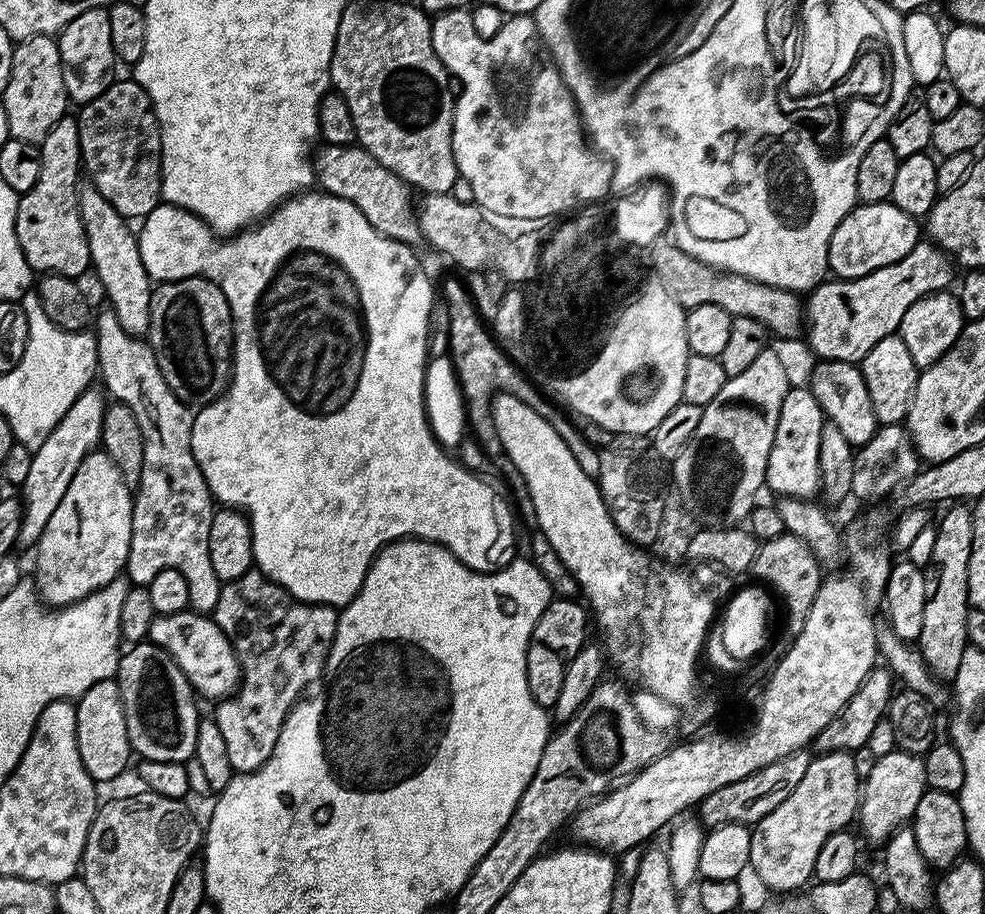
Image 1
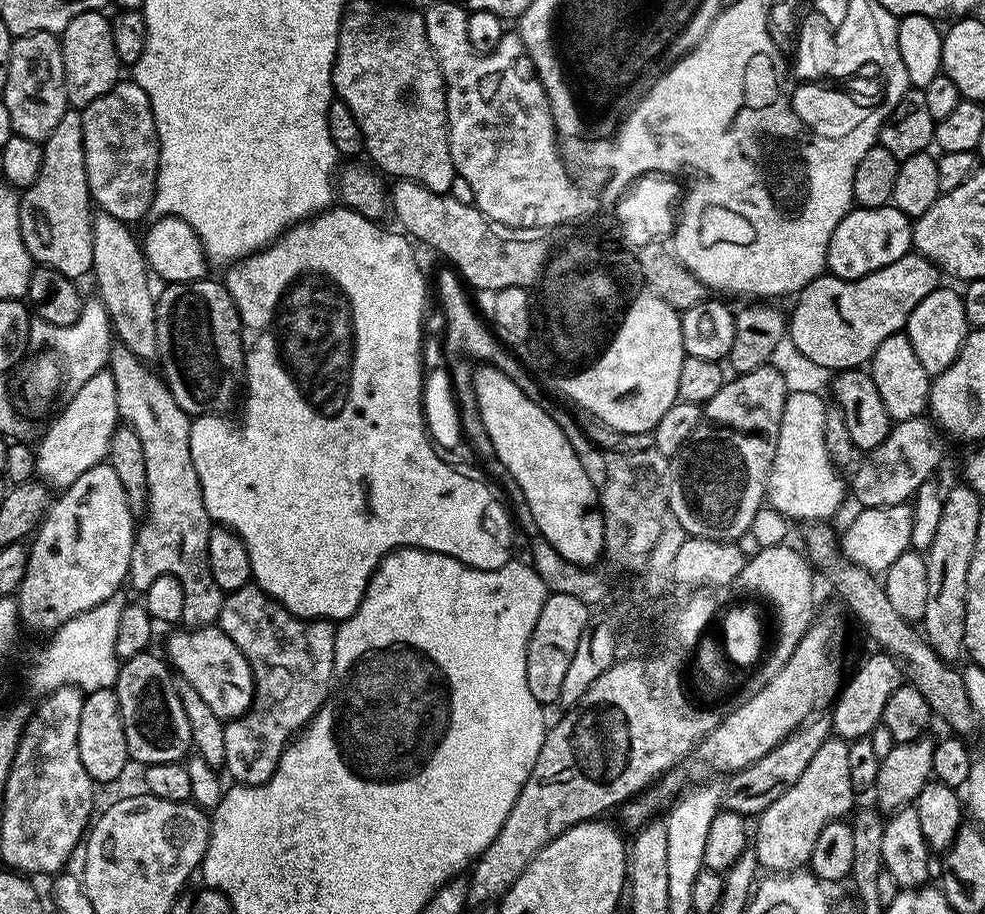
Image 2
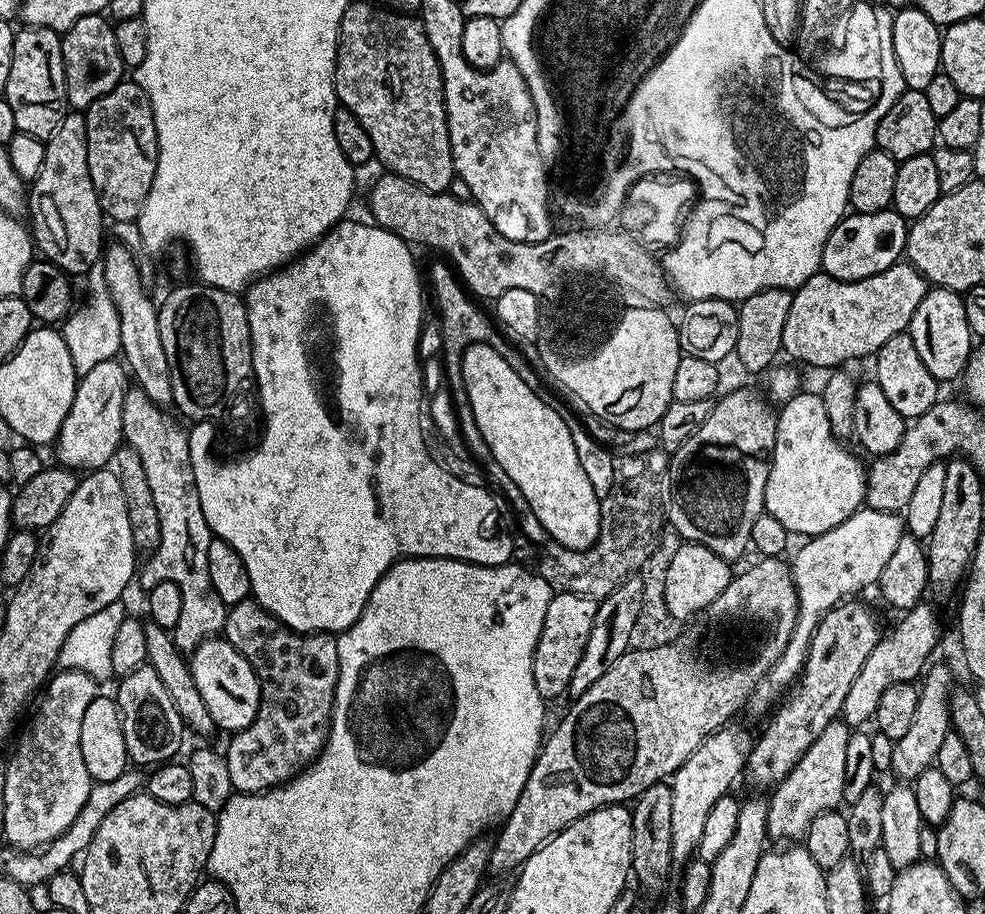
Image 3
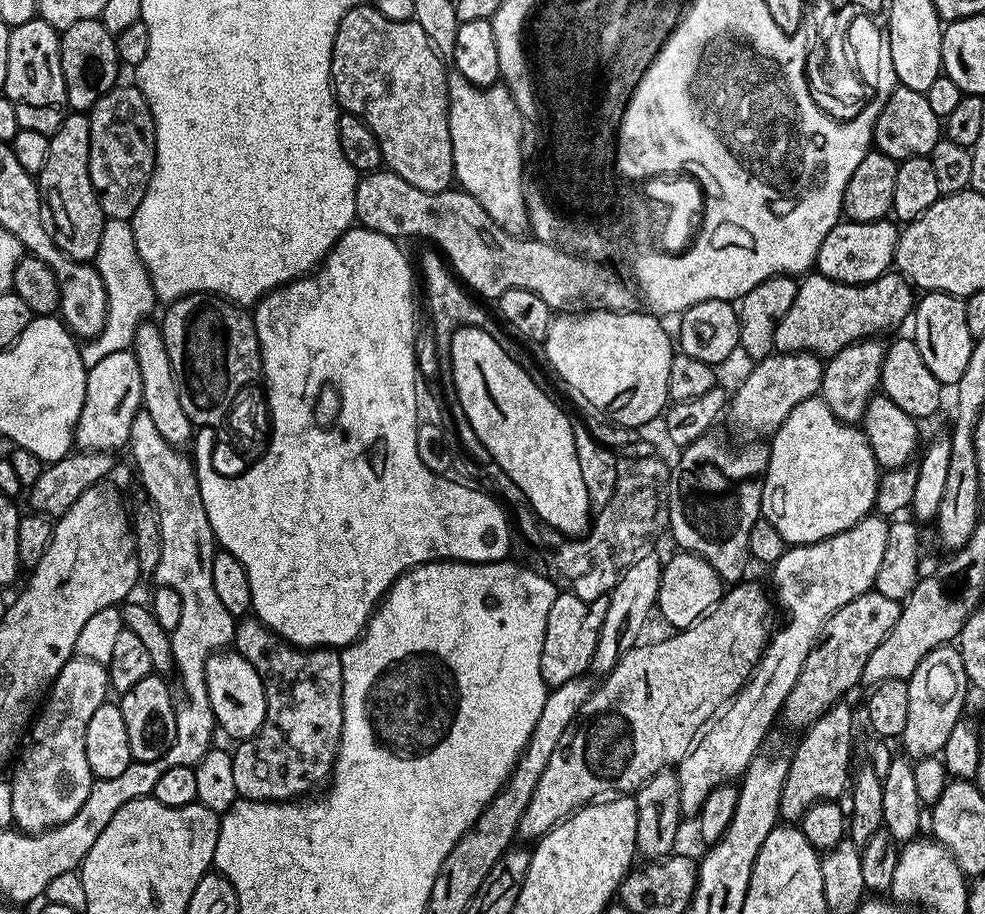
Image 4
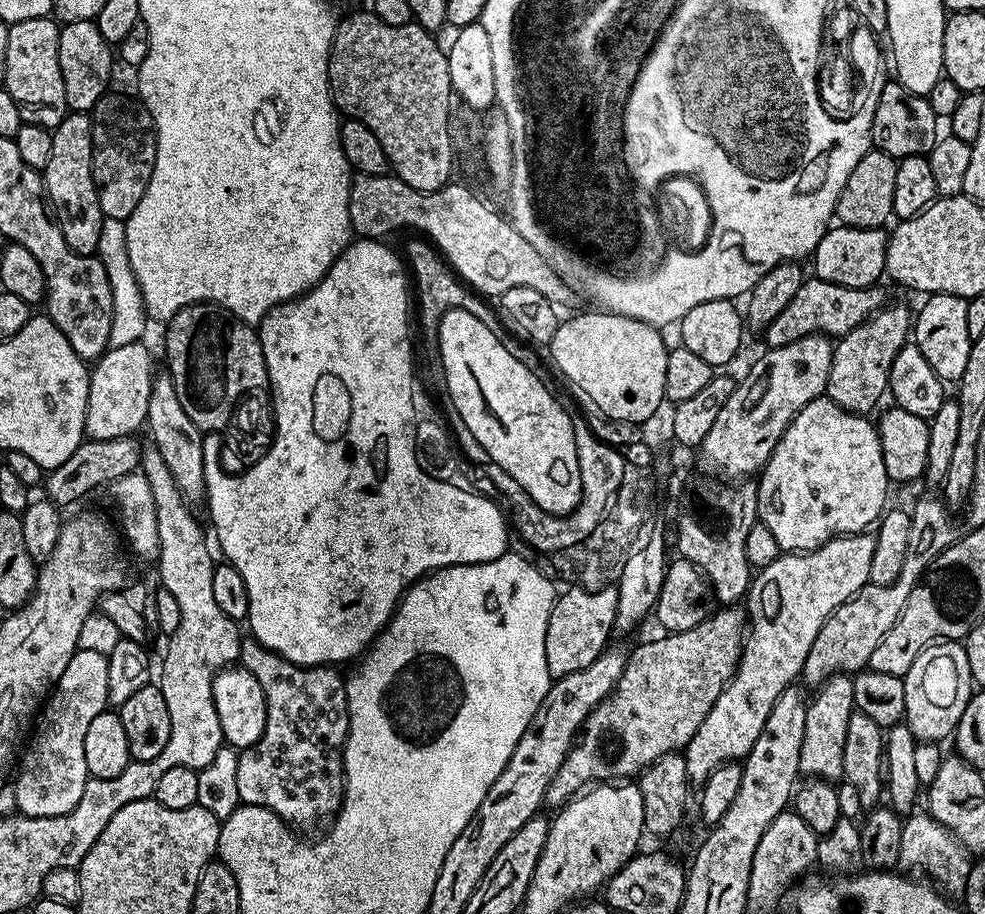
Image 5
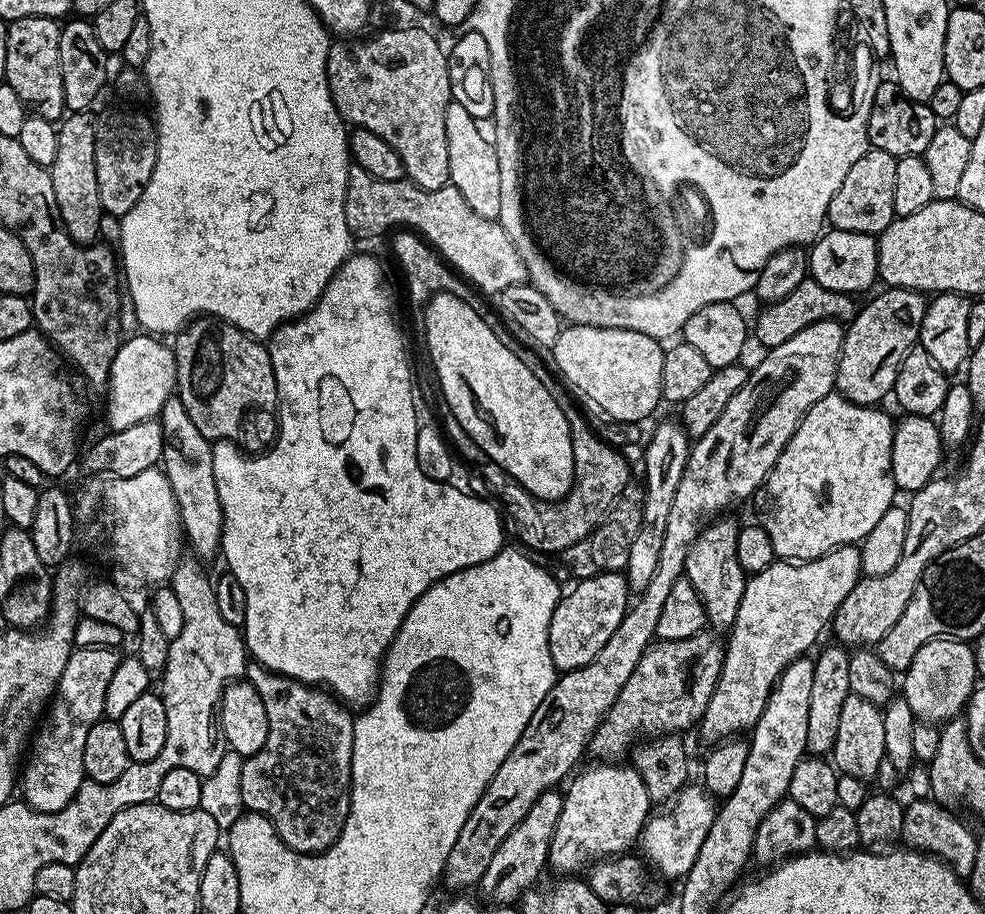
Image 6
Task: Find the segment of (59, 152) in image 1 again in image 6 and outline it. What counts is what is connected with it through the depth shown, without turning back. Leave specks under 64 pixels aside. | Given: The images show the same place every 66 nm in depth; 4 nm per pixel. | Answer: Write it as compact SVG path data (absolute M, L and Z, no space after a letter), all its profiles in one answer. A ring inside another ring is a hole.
M91 111L68 112L59 121L56 133L58 155L54 157L50 171L58 214L62 218L64 229L76 244L95 244L100 236L99 219L105 214L102 198L98 198L98 170L94 166L96 116Z

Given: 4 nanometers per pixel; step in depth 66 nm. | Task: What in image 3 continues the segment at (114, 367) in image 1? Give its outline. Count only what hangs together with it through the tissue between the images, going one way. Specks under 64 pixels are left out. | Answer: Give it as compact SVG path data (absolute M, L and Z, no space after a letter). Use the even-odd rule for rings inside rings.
M129 387L122 406L122 430L126 444L138 452L146 470L150 491L158 508L161 522L161 542L158 548L143 561L138 572L138 584L147 590L158 582L174 582L182 590L182 614L176 627L171 629L172 641L180 651L190 654L202 641L219 637L224 631L229 605L218 598L210 582L210 569L206 553L214 539L202 514L202 502L198 502L198 486L194 482L194 470L190 466L190 446L187 431L179 428L168 417L169 413L158 407L138 387Z

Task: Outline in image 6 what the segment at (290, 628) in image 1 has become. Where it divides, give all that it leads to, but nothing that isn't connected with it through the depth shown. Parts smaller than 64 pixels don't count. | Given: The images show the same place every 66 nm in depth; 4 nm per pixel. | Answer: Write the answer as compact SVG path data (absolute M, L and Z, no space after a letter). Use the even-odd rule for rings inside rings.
M252 662L246 669L246 680L258 690L262 706L266 706L268 733L266 746L258 754L247 757L241 766L241 798L243 807L257 812L272 823L274 830L290 850L317 856L338 842L342 826L350 810L352 790L352 751L354 750L354 716L331 691L320 686L291 680Z

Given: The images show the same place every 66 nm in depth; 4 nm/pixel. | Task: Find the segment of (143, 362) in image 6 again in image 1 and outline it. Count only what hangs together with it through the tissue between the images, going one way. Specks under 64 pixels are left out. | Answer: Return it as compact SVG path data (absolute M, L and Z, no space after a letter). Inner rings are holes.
M96 386L88 388L76 399L74 406L66 410L62 422L50 430L50 438L46 438L42 446L34 449L30 470L26 473L26 482L22 486L24 513L16 538L20 548L35 549L36 543L42 538L42 530L46 530L46 522L50 522L58 502L62 502L62 494L66 494L66 486L70 486L74 474L78 472L78 466L91 452L97 451L101 443L105 407L105 393Z

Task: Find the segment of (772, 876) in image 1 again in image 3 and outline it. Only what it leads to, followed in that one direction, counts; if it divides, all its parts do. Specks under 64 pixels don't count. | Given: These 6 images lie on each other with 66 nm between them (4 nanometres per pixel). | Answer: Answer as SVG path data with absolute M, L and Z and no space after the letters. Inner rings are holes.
M837 718L818 734L818 738L798 758L798 766L771 793L768 800L768 834L776 842L796 842L808 832L818 814L839 809L845 803L844 783L848 780L848 743L853 733L843 719Z

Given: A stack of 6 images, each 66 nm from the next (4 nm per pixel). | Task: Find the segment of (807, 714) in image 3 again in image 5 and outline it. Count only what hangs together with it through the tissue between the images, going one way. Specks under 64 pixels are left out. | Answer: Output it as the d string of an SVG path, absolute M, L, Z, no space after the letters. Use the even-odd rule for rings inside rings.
M940 498L920 500L913 508L910 508L910 546L906 550L906 562L902 564L902 574L898 574L898 578L889 584L871 582L865 584L862 590L858 590L850 599L842 602L842 606L838 606L838 610L834 610L834 614L830 614L826 618L822 630L818 630L818 638L814 638L814 646L810 646L810 654L806 654L802 673L802 680L805 685L819 686L825 680L829 680L831 676L855 674L868 668L870 654L874 654L878 642L882 642L882 638L886 638L886 630L890 630L890 626L894 626L894 622L898 622L914 586L920 583L920 577L927 572L929 566L934 562L934 558L938 558L938 554L942 554L952 545L954 533L952 533L951 515L953 516L953 513L949 511L943 499Z

